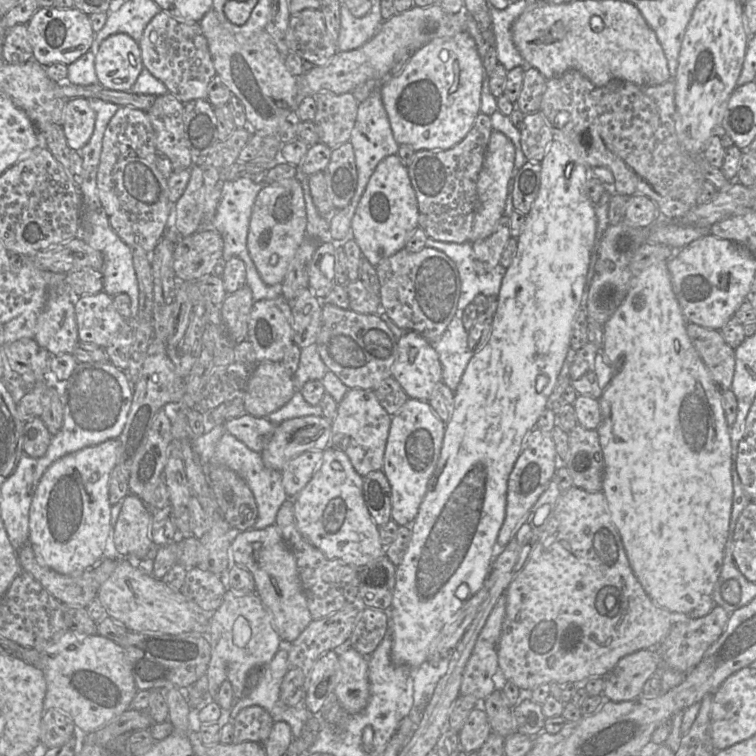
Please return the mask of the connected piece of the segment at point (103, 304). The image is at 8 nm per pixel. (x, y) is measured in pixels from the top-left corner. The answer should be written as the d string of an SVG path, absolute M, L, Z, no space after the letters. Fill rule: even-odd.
M101 291L74 299L74 309L81 342L106 347L119 329L128 323L115 309L113 297Z

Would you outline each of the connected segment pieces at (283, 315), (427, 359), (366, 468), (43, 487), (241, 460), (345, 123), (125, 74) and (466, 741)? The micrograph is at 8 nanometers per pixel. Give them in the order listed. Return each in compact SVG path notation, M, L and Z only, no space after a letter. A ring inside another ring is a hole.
M281 295L276 299L255 301L248 323L247 339L253 346L258 362L281 362L292 340L292 308Z
M403 331L397 339L397 357L392 365L396 379L409 398L428 400L436 384L442 381L442 368L432 344L415 331Z
M348 388L337 403L336 417L331 425L331 446L344 452L361 476L382 470L391 416L379 403L374 390Z
M112 439L83 448L53 462L45 471L29 511L29 543L42 564L60 574L81 572L103 556L111 530L109 479L120 457L120 441Z
M226 432L218 441L214 455L212 457L212 444L207 442L197 442L196 438L192 439L193 447L199 455L201 461L206 464L221 464L234 471L241 477L251 489L258 507L258 520L254 529L264 529L271 525L276 525L276 516L281 505L289 499L283 486L282 471L277 471L266 467L263 463L261 453L249 449L244 443L236 437Z
M319 92L314 96L317 103L314 123L318 127L320 141L331 149L350 142L360 104L354 95L350 92Z
M125 33L103 40L95 54L98 83L115 91L129 91L144 68L139 43Z
M478 704L471 710L459 731L460 751L478 751L490 733L487 714Z

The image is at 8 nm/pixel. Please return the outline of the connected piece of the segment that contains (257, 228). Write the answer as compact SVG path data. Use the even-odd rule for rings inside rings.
M297 178L281 180L264 186L258 193L249 224L247 248L262 281L267 285L281 284L299 246L306 237L307 214L301 181Z

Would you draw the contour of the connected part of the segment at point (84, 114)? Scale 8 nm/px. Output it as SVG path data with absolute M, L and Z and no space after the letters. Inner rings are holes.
M86 98L67 99L62 113L62 128L67 144L73 150L82 149L89 141L96 113Z

